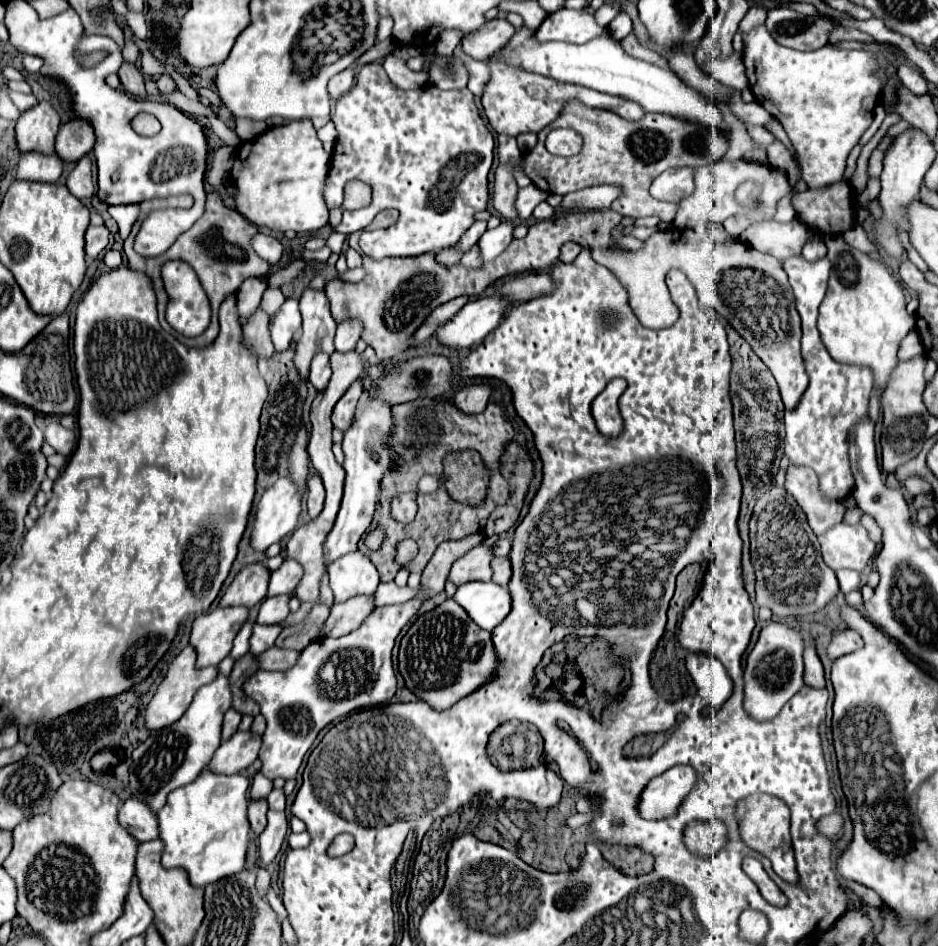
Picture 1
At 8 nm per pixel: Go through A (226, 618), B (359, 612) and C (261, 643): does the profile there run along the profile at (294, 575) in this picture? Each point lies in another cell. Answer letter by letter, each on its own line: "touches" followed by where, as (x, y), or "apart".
A: apart
B: apart
C: apart

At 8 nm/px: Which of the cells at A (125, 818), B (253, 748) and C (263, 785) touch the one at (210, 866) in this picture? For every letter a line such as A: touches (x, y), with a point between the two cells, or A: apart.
A: touches (158, 825)
B: touches (223, 773)
C: touches (249, 787)

